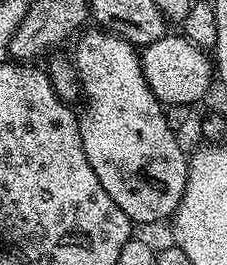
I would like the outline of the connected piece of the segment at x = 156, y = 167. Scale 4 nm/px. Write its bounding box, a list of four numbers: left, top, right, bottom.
[74,27,188,226]

